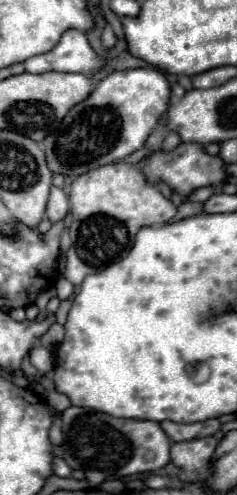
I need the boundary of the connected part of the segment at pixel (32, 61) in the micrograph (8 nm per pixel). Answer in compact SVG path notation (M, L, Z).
M68 29L56 47L48 53L34 55L24 61L28 73L48 73L48 71L64 71L64 73L94 73L104 65L104 61L92 51L88 39L78 29Z

